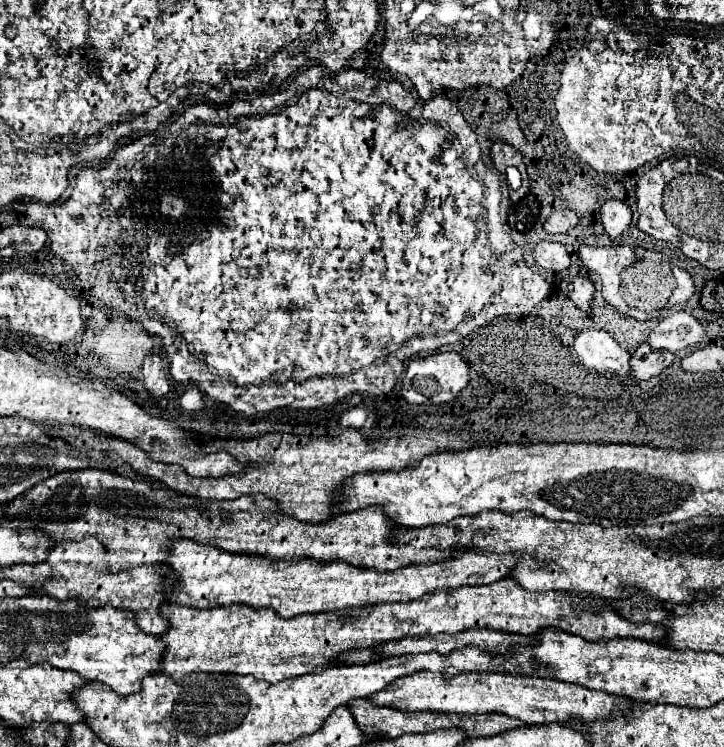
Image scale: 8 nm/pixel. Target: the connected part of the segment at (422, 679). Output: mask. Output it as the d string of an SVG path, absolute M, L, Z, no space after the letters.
M420 670L410 676L398 678L388 688L380 690L380 694L370 696L370 700L378 706L388 706L404 712L446 712L446 714L506 714L512 718L518 718L526 724L550 724L550 722L568 722L570 718L580 718L584 722L592 722L598 718L610 718L612 708L618 706L620 710L628 712L630 704L634 704L628 698L606 694L606 692L596 692L588 690L578 684L568 684L568 682L556 682L548 678L534 678L534 676L512 676L512 674L488 674L488 672L466 672L466 674L446 674L446 672L430 672L430 670Z

